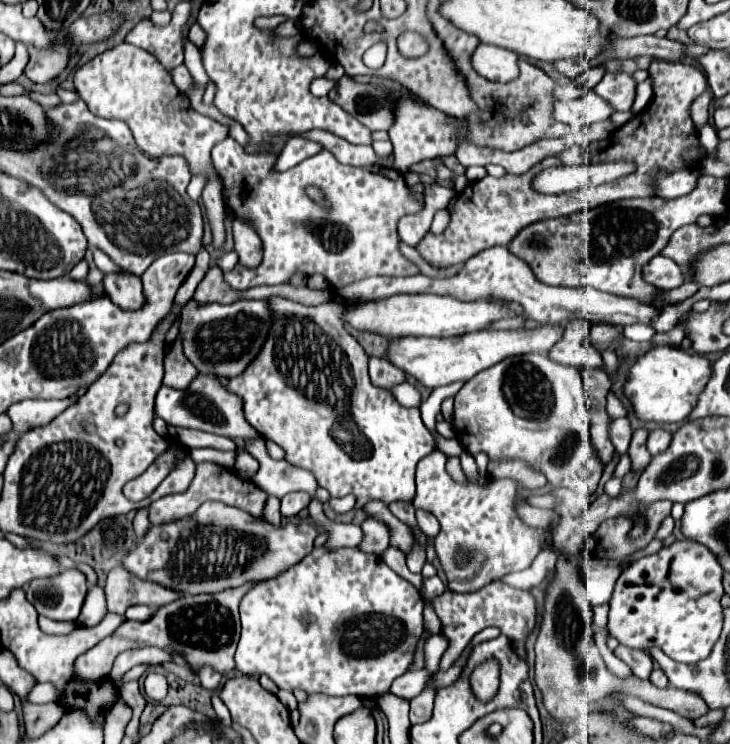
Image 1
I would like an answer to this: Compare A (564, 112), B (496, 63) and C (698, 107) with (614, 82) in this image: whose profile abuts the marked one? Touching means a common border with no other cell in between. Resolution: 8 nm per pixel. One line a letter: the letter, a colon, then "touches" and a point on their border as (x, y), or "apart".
A: touches (604, 99)
B: apart
C: apart

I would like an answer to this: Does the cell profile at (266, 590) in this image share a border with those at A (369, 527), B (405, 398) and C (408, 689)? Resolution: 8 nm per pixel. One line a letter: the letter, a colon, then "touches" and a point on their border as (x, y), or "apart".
A: touches (367, 554)
B: apart
C: touches (394, 679)

